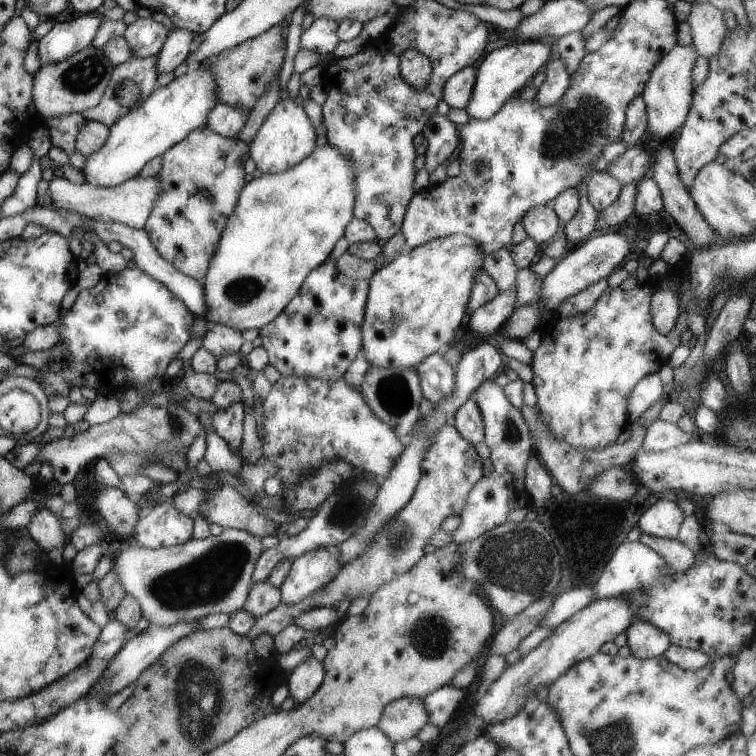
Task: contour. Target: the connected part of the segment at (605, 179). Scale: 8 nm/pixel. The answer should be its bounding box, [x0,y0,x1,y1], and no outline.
[588,170,623,212]

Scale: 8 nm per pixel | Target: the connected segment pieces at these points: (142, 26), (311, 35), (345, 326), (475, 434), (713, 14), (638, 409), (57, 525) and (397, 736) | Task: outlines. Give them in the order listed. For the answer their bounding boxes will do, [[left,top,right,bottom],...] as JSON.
[[122,18,170,58],[301,18,341,54],[259,256,369,382],[453,399,485,444],[687,1,728,59],[628,373,666,423],[26,506,67,553],[377,698,429,743]]

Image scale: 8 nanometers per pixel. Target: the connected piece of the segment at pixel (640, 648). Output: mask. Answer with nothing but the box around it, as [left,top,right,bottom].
[627,619,672,658]

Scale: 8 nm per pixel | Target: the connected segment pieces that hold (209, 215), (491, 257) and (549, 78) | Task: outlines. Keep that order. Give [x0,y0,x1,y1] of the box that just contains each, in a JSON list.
[[143,127,249,282],[482,246,519,292],[534,56,571,106]]

